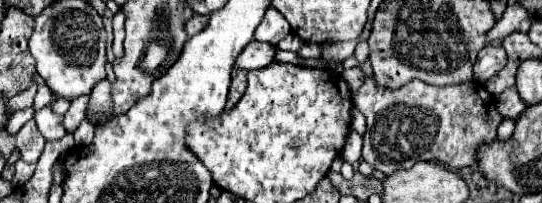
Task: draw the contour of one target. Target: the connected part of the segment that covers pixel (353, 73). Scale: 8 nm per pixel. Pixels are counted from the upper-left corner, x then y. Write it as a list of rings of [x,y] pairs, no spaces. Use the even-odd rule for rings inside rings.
[[[359,67],[345,69],[341,74],[342,78],[346,80],[352,93],[356,92],[364,82],[364,73]]]

